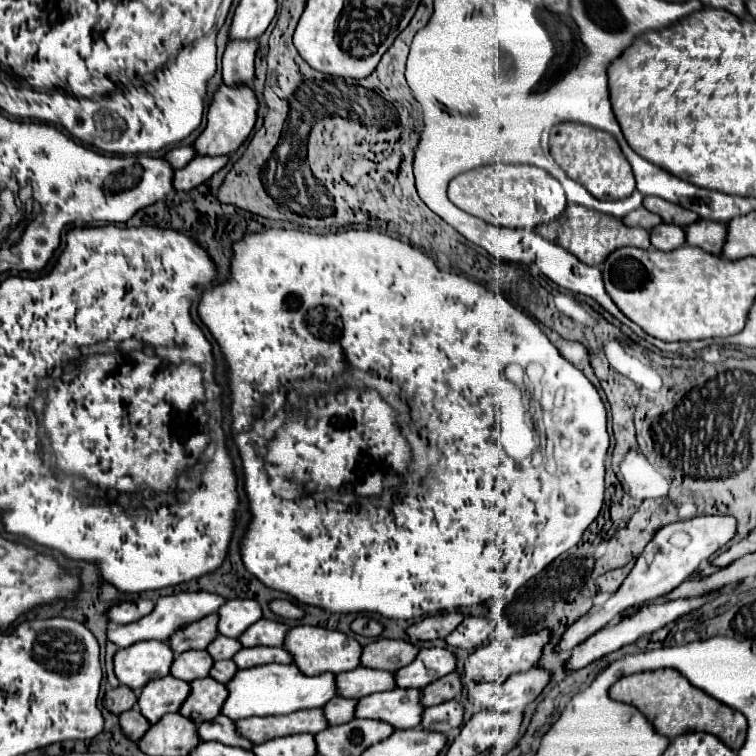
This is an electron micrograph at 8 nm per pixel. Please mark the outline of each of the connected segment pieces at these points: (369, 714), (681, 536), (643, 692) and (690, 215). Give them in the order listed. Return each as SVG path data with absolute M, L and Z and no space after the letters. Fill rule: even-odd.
M392 689L360 699L354 711L358 719L380 719L394 729L418 727L422 721L422 703L418 703L420 689Z
M704 515L694 517L686 521L676 521L658 531L654 539L646 545L644 553L636 559L634 569L622 583L622 587L602 605L594 605L590 613L582 615L578 621L574 621L562 635L560 643L554 647L556 653L564 659L572 651L572 647L584 643L590 635L600 631L604 625L608 625L614 617L620 617L620 613L634 605L644 603L650 599L660 599L662 595L668 595L674 587L684 583L702 561L708 561L710 555L714 555L720 547L724 547L732 537L736 535L736 519L732 515Z
M658 669L648 673L634 673L618 679L610 687L610 699L634 705L656 729L656 733L674 739L686 731L704 731L712 733L722 743L726 743L732 751L738 751L746 739L746 717L732 707L712 699L704 691L692 687L678 671L674 669Z
M644 197L644 207L652 213L658 213L664 223L672 223L678 227L686 227L698 219L698 215L694 215L694 211L688 211L688 209L684 209L676 203L670 203L666 199L660 199L660 197Z

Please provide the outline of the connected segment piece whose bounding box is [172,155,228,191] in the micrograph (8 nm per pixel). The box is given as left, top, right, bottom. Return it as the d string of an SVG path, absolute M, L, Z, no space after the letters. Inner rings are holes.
M194 157L186 167L176 169L172 177L172 187L176 191L190 191L204 181L208 181L218 169L226 165L228 157Z

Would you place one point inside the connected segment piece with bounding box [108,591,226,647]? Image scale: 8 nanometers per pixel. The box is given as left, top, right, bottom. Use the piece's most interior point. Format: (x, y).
(170, 612)

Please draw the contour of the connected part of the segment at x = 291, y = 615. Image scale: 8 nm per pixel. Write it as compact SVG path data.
M286 599L270 601L270 611L276 613L278 617L284 617L284 619L300 619L300 617L304 617L304 611L298 605L294 605L294 603L286 601Z

